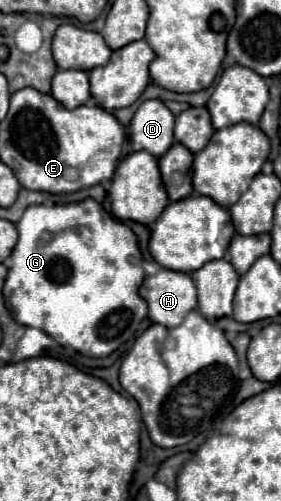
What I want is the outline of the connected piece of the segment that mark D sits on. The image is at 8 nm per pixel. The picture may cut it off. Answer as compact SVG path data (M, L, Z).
M144 100L128 126L128 136L132 150L146 150L152 156L160 158L168 146L174 144L174 114L164 106L162 100Z

